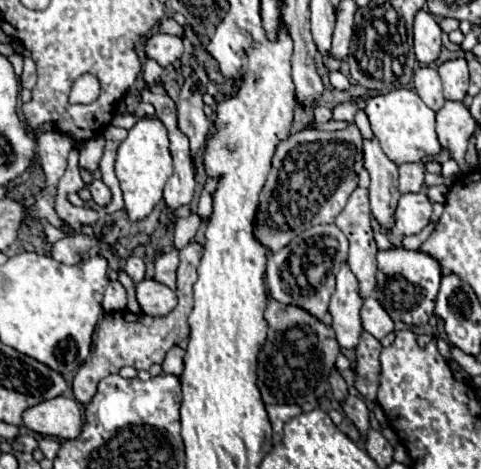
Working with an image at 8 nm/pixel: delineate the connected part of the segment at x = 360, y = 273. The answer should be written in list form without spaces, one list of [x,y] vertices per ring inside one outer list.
[[[357,187],[353,191],[353,195],[349,197],[345,209],[335,217],[335,225],[345,233],[345,237],[349,239],[349,267],[355,273],[357,281],[359,281],[359,295],[363,299],[367,299],[369,295],[373,295],[375,291],[375,271],[377,271],[377,245],[375,245],[375,237],[373,237],[373,227],[371,227],[371,213],[369,213],[369,191]]]

